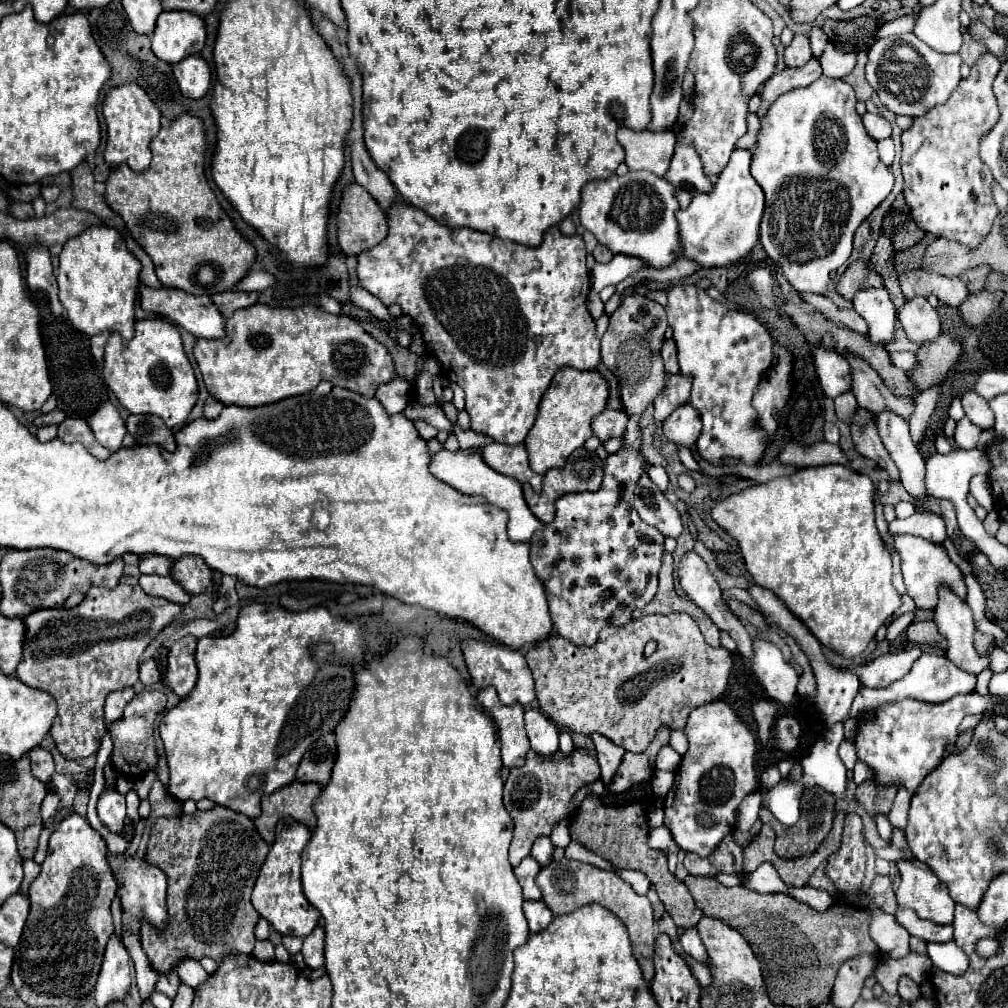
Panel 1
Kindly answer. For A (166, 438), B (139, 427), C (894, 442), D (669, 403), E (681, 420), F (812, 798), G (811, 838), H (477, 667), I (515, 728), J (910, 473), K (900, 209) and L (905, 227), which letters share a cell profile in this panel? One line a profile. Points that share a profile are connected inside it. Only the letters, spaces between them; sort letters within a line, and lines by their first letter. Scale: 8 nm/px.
A B
C J
D
E
F G
H
I
K L

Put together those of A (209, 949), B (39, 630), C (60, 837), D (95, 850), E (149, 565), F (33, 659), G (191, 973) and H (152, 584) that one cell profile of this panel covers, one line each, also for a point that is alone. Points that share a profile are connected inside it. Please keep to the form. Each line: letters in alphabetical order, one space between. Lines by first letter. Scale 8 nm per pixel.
A
B F
C D
E
G
H

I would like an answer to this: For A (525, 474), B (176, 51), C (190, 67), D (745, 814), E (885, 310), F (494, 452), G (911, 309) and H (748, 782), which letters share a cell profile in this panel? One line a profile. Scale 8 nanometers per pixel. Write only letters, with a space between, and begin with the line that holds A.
A F
B
C
D
E
G
H

